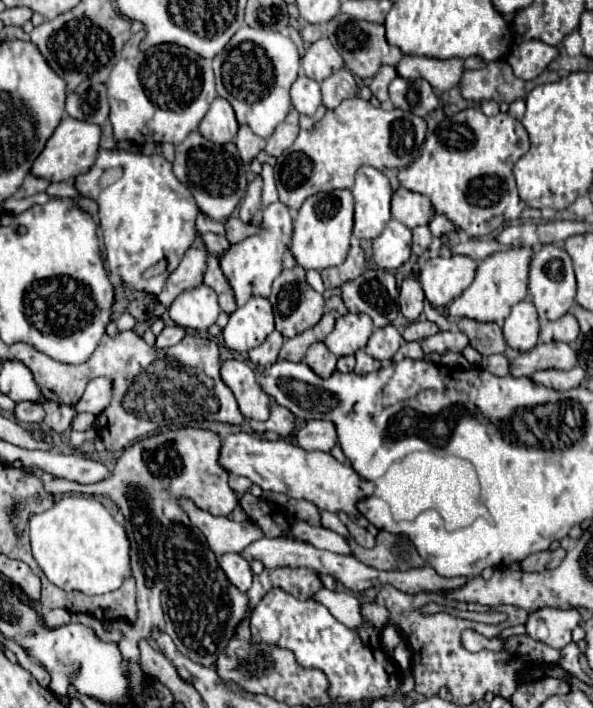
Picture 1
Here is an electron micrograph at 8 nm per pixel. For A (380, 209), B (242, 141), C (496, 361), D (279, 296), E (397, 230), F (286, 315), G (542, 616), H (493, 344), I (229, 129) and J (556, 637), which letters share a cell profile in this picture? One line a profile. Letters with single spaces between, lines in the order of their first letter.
A
B
C
D F
E
G J
H
I

